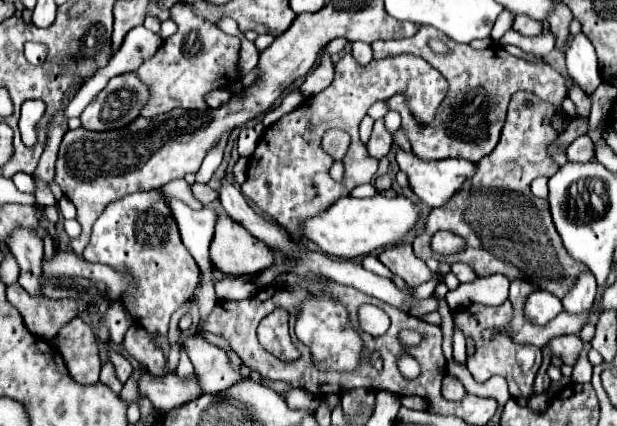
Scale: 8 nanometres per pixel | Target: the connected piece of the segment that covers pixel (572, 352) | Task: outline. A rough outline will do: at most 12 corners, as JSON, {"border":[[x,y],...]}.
{"border":[[579,336],[553,338],[553,354],[575,366],[583,350]]}

